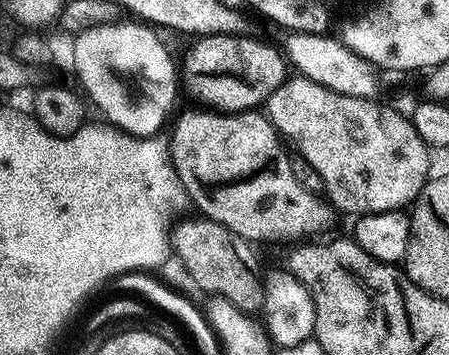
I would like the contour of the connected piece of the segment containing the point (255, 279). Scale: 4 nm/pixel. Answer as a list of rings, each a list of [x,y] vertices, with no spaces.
[[[193,215],[194,217],[186,217],[183,219],[182,222],[179,223],[178,226],[171,228],[169,230],[168,236],[170,239],[170,244],[172,246],[172,253],[173,256],[178,256],[180,260],[182,260],[182,265],[184,268],[186,268],[186,273],[188,276],[191,277],[192,280],[195,281],[196,284],[199,285],[200,288],[203,289],[204,292],[210,293],[206,294],[209,295],[211,298],[214,299],[221,299],[224,301],[227,301],[228,303],[232,303],[236,307],[240,307],[243,311],[245,311],[248,314],[254,315],[257,314],[257,309],[260,310],[265,306],[266,303],[266,281],[264,280],[264,277],[261,277],[260,274],[258,274],[258,257],[256,254],[254,254],[255,246],[251,244],[251,242],[246,241],[241,237],[240,235],[236,235],[232,231],[228,231],[228,227],[224,227],[220,223],[216,223],[213,221],[211,217],[204,217],[201,215]]]

